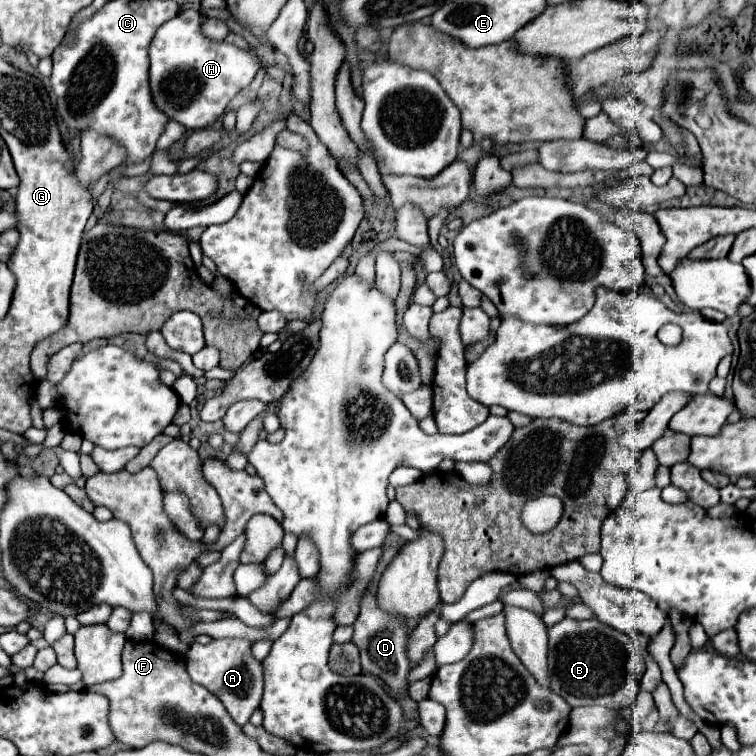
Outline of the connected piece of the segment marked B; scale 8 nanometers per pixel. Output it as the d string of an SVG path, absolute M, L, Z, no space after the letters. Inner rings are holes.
M562 619L560 623L548 627L548 637L550 689L556 695L564 697L570 707L604 705L610 709L622 709L634 705L634 699L640 689L640 679L646 671L636 639L614 631L612 627L596 619ZM616 667L626 669L614 671Z

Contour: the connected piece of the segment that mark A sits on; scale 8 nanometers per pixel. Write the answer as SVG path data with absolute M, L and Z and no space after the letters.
M226 637L226 639L212 639L208 645L192 643L186 653L186 669L188 669L194 683L204 685L210 693L214 693L224 703L226 711L232 715L232 719L238 725L248 723L250 715L258 709L260 697L262 697L262 663L256 661L256 657L252 657L252 643L248 639Z

